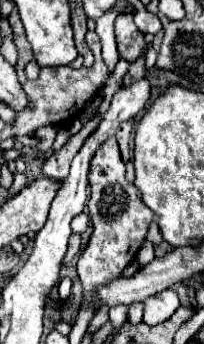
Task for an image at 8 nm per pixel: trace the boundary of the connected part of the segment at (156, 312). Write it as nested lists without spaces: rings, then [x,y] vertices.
[[[174,289],[160,291],[158,295],[152,295],[144,303],[144,323],[146,325],[160,325],[166,319],[174,315],[174,311],[180,307],[178,293]]]

